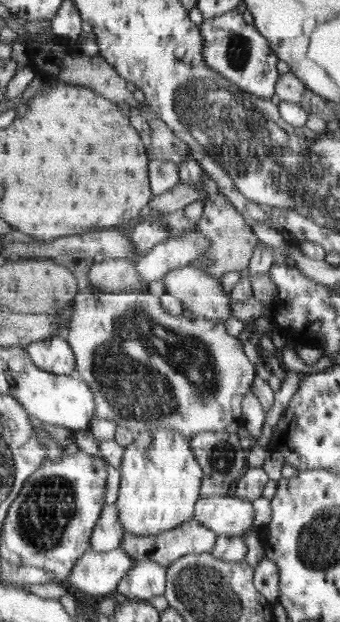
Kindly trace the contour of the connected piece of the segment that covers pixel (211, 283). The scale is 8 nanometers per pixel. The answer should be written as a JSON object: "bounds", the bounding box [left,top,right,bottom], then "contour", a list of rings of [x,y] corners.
{"bounds":[163,266,232,320],"contour":[[[185,266],[163,276],[165,293],[174,295],[193,314],[213,320],[229,320],[232,299],[217,278],[203,270]]]}

